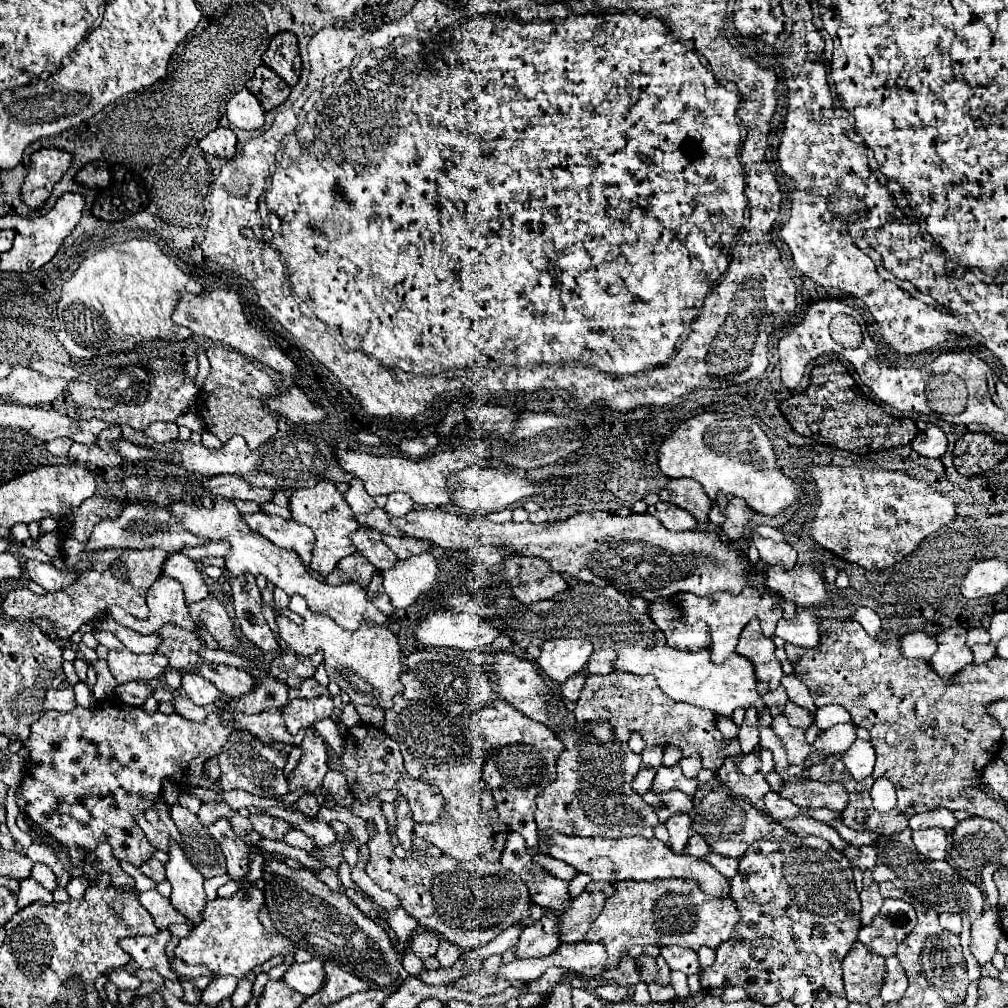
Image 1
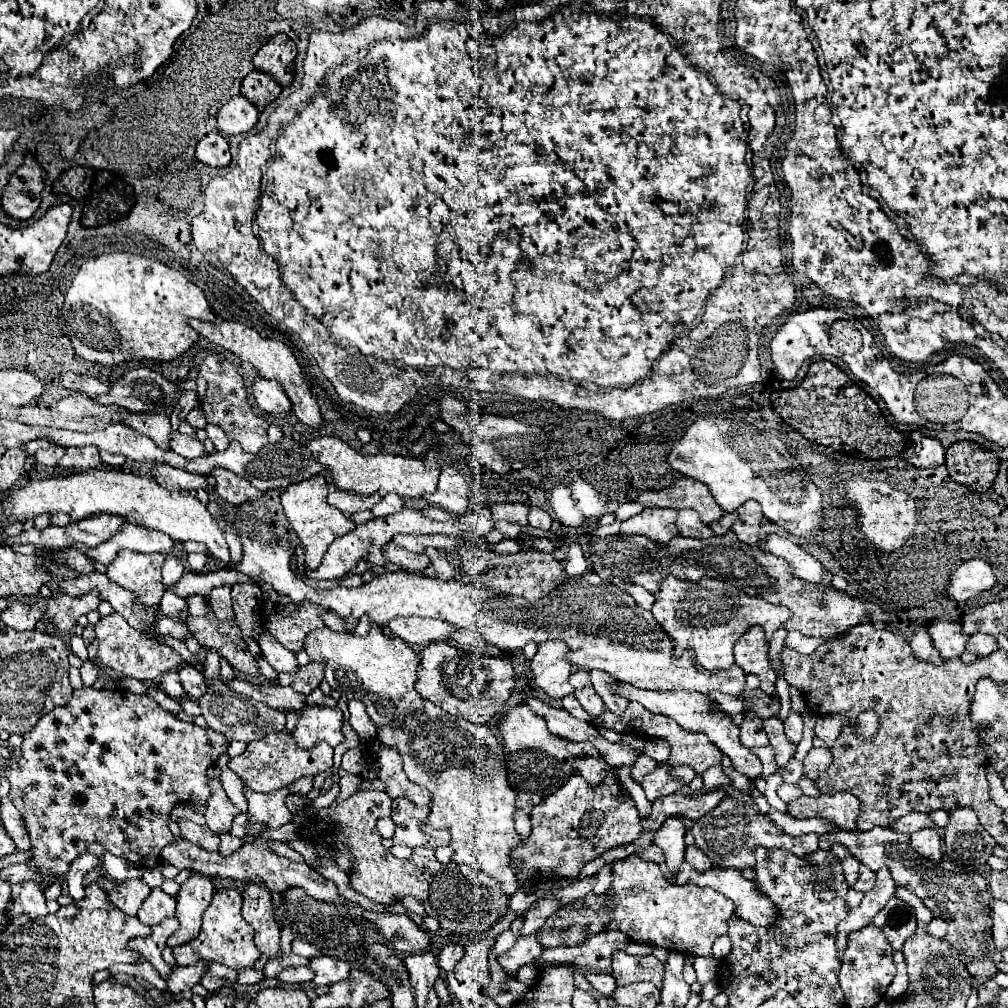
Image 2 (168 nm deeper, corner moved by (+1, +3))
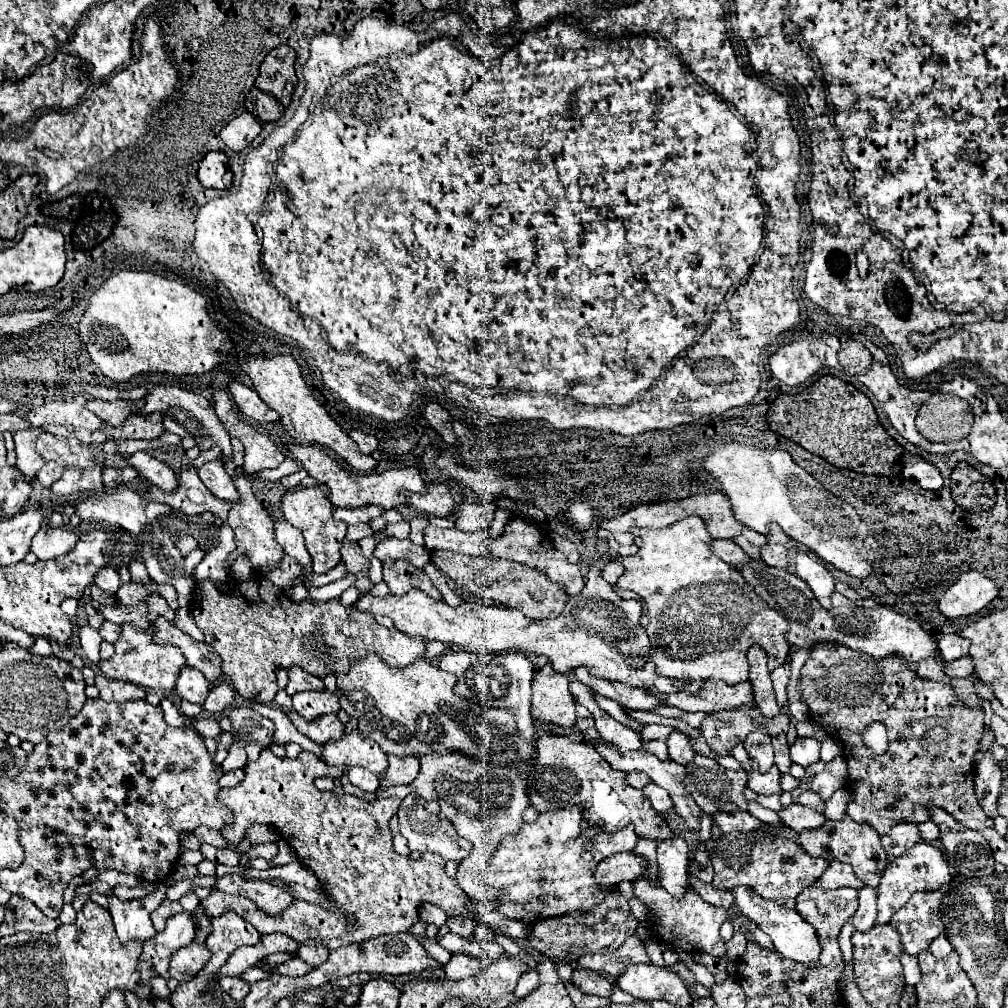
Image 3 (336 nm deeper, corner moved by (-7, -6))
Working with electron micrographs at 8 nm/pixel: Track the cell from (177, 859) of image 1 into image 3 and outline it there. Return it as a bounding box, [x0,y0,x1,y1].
[168,907,210,983]

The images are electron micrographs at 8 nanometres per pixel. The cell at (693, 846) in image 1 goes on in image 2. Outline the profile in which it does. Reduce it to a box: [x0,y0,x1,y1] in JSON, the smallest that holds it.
[686,844,712,870]

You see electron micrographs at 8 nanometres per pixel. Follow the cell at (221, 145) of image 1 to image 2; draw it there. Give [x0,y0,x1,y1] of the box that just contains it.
[196,132,230,166]

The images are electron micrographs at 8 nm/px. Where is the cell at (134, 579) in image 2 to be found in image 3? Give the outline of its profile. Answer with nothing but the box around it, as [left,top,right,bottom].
[130,561,152,583]

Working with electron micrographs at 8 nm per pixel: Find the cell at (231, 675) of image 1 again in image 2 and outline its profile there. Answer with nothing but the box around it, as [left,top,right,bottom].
[224,678,306,710]

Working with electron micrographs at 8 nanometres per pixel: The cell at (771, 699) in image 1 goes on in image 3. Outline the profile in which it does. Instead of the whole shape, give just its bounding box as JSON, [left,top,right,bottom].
[648,681,752,711]

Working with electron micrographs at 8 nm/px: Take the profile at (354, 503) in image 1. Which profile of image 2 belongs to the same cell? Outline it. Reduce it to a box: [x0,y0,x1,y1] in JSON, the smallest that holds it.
[328,484,380,516]

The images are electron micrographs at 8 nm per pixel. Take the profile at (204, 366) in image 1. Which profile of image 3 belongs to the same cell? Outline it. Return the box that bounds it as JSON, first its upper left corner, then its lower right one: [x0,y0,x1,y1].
[144,385,232,457]

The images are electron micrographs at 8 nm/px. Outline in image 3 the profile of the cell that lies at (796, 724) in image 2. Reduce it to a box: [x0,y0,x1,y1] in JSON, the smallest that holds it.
[790,737,820,767]

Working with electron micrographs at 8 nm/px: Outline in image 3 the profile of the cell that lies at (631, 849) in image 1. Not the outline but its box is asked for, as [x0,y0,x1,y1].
[732,889,820,967]

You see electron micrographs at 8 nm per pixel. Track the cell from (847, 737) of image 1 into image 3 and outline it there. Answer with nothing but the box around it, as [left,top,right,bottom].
[810,757,848,799]

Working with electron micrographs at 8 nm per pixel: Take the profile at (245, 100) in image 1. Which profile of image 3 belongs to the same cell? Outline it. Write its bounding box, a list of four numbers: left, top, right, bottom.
[220,113,262,153]

